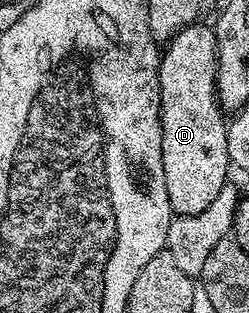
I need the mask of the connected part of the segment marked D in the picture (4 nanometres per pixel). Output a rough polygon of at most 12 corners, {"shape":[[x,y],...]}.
{"shape":[[203,21],[159,56],[161,165],[175,215],[205,213],[229,181]]}

